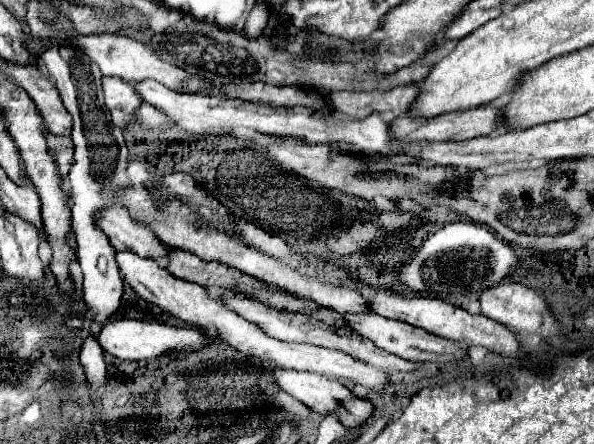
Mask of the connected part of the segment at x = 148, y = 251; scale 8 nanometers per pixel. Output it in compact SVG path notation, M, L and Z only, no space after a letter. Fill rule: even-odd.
M114 206L100 216L100 228L108 234L116 250L132 250L138 256L164 262L168 256L168 244L164 244L158 234L144 222L130 214L124 206Z

